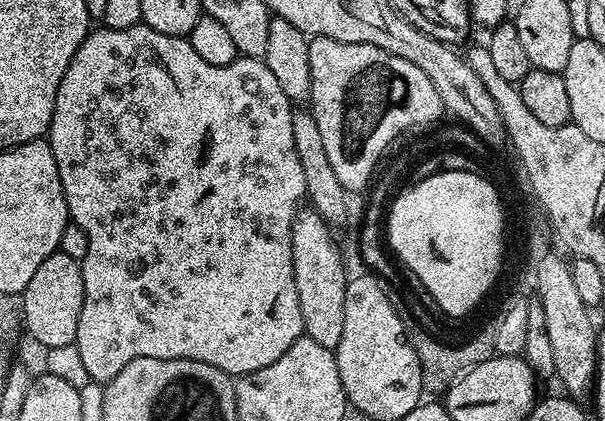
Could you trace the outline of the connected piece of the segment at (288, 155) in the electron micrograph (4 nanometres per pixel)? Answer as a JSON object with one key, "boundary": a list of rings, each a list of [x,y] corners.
{"boundary":[[[144,23],[132,25],[126,29],[98,27],[86,35],[79,51],[75,51],[75,55],[67,67],[67,75],[63,75],[63,83],[59,83],[59,95],[55,95],[55,111],[53,112],[53,122],[49,125],[47,140],[55,155],[55,167],[59,167],[59,179],[63,183],[63,195],[67,199],[72,224],[83,227],[83,231],[87,231],[87,255],[80,261],[85,298],[83,299],[83,311],[79,315],[75,344],[80,357],[83,358],[83,367],[87,371],[90,382],[107,383],[111,379],[115,379],[115,375],[119,375],[119,371],[123,371],[123,367],[127,367],[127,363],[131,363],[131,359],[191,359],[199,363],[211,363],[211,367],[219,367],[219,371],[228,373],[230,377],[236,379],[244,377],[246,373],[259,371],[263,367],[271,367],[271,363],[275,363],[275,359],[279,359],[279,355],[283,355],[287,351],[287,347],[291,347],[291,343],[295,343],[295,339],[302,337],[305,328],[303,327],[303,315],[299,311],[299,291],[295,291],[295,275],[291,259],[291,231],[293,230],[293,222],[297,220],[299,206],[306,200],[307,196],[302,164],[299,163],[298,152],[295,151],[292,130],[294,110],[289,97],[283,95],[283,87],[279,87],[275,75],[271,75],[264,60],[256,57],[238,56],[237,60],[231,62],[230,65],[212,65],[206,63],[196,53],[195,47],[191,47],[191,43],[186,38],[163,35]]]}

